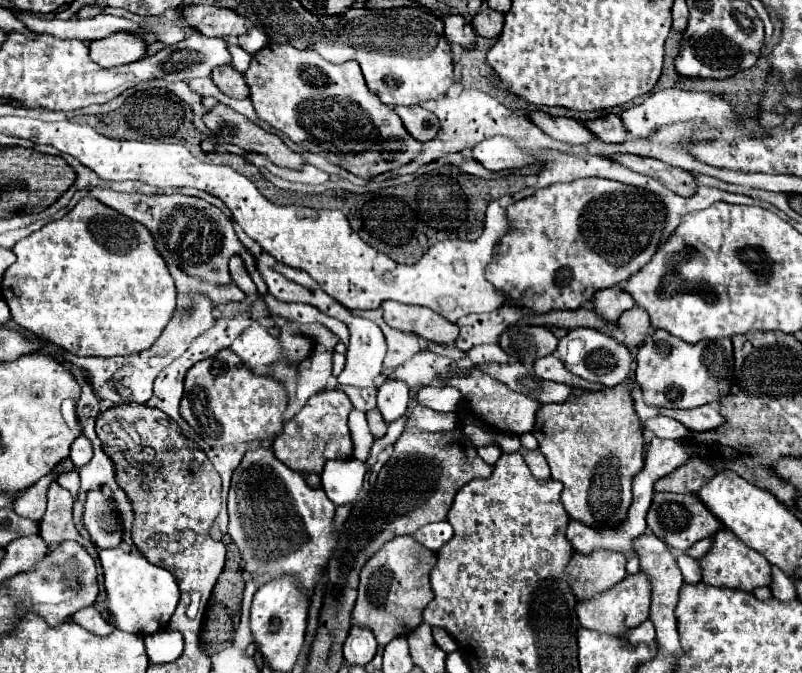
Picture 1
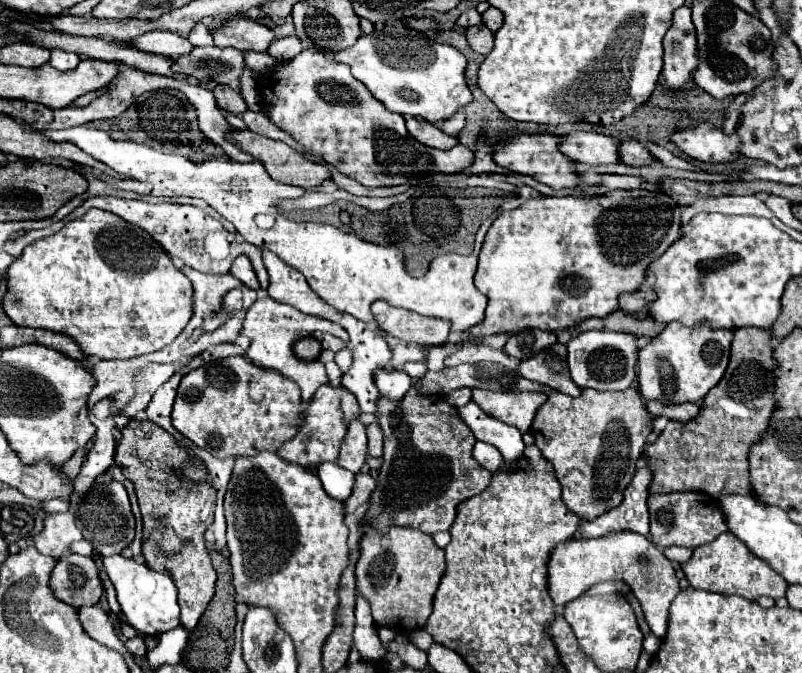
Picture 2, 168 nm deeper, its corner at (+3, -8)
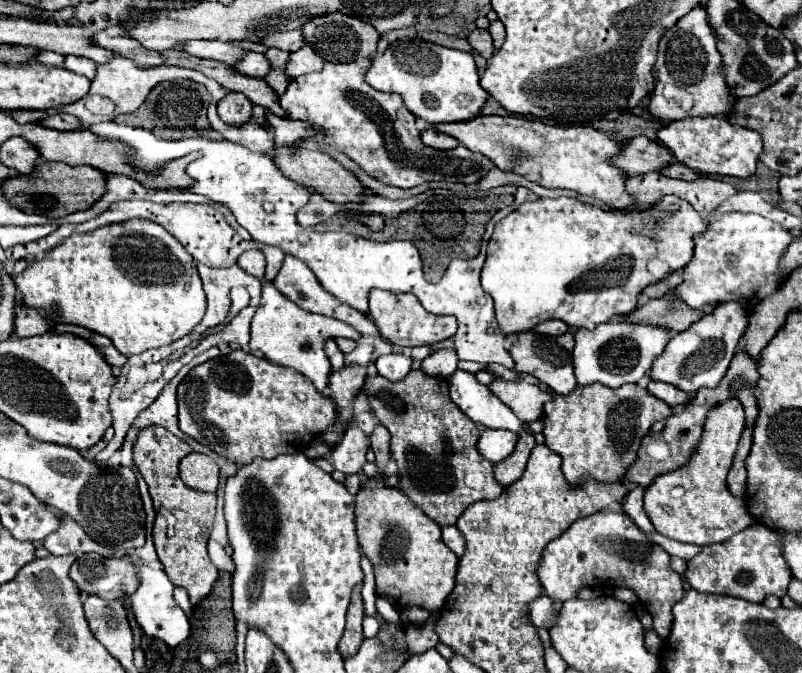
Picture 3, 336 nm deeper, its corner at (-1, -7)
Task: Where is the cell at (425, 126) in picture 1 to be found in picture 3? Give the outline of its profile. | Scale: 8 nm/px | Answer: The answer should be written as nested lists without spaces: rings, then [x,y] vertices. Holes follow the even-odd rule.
[[[434,129],[422,131],[422,143],[430,145],[430,147],[434,147],[434,149],[454,149],[454,147],[460,145],[458,141],[454,141],[454,137],[448,137],[448,135],[438,133],[438,131],[434,131]]]

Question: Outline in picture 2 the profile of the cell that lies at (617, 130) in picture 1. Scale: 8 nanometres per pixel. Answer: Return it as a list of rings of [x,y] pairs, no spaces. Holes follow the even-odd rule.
[[[634,138],[628,140],[620,140],[622,146],[618,146],[618,150],[622,150],[622,162],[630,164],[630,166],[644,166],[650,164],[654,158],[650,156],[650,152]]]

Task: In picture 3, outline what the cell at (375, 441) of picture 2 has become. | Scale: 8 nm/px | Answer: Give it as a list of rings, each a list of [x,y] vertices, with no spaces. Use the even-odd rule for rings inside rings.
[[[378,425],[370,437],[370,447],[376,453],[378,475],[370,481],[364,481],[358,495],[356,495],[356,529],[362,553],[372,561],[376,571],[376,593],[384,595],[398,611],[418,605],[428,611],[438,611],[444,607],[446,597],[452,593],[456,585],[456,571],[458,571],[458,557],[444,545],[440,537],[440,525],[434,523],[430,517],[422,513],[402,491],[392,489],[384,483],[382,469],[390,461],[390,433],[384,425]]]

